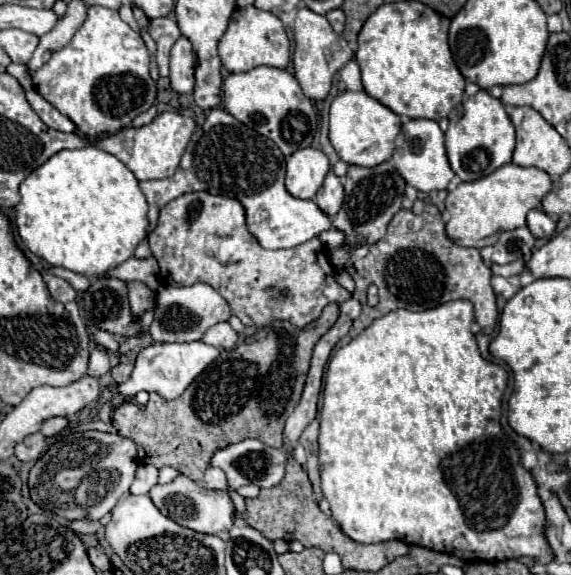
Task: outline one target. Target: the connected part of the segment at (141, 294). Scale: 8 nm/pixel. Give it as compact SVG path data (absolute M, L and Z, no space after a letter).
M128 282L128 298L130 298L130 306L132 306L132 312L136 316L142 316L148 308L152 308L152 290L142 284L142 282Z

